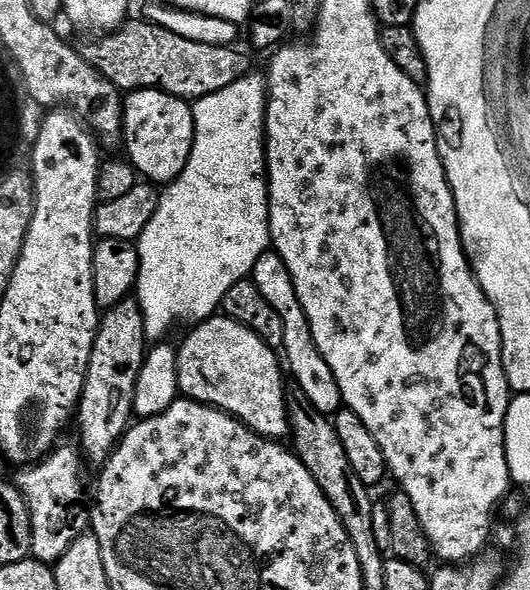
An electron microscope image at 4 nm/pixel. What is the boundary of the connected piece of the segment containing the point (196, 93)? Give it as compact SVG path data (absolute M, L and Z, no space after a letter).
M129 20L116 32L106 32L94 37L94 42L85 42L79 46L79 53L91 63L111 84L115 84L122 92L134 90L158 90L167 92L176 98L184 98L192 104L203 96L211 96L215 92L223 92L235 84L235 80L246 78L251 72L249 58L240 54L233 46L216 46L215 44L199 44L199 40L186 40L183 36L175 36L175 32L167 32L167 28L156 26L153 22Z

